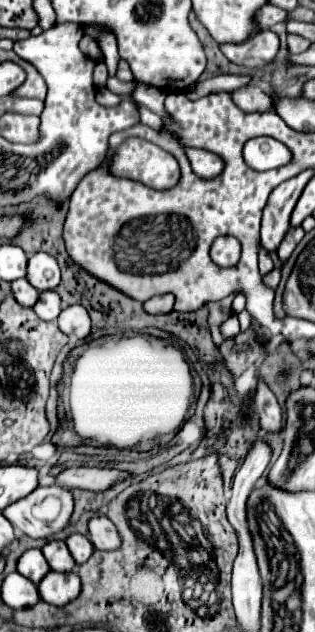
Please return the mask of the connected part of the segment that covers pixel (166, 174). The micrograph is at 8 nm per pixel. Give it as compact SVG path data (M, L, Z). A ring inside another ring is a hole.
M128 140L128 144L116 150L116 159L112 158L109 170L115 176L140 180L150 188L166 190L178 184L180 166L176 158L170 154L162 158L162 154L160 148L146 140Z

